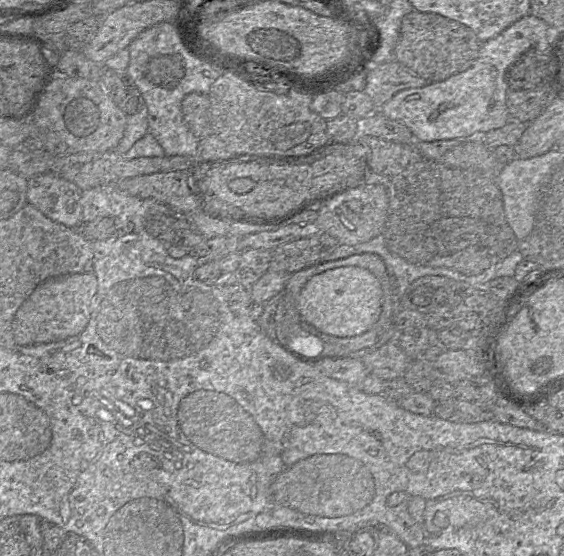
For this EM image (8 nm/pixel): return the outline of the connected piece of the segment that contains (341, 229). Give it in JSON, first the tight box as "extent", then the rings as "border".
{"extent":[315,184,389,245],"border":[[[361,184],[333,197],[320,209],[315,223],[322,232],[335,237],[340,244],[355,245],[382,234],[388,217],[389,197],[382,184]]]}

